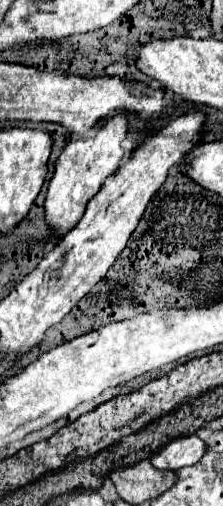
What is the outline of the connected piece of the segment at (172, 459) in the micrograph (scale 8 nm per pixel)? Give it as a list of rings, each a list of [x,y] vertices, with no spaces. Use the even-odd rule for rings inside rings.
[[[187,435],[167,443],[157,455],[151,457],[151,463],[157,469],[177,471],[181,467],[195,465],[203,457],[203,453],[205,453],[205,443],[197,435]]]

